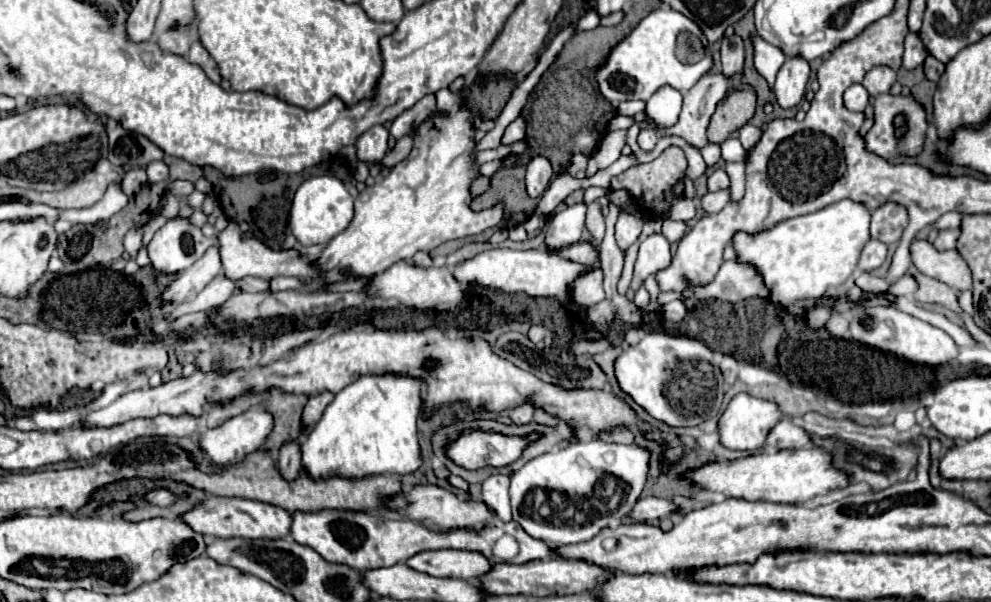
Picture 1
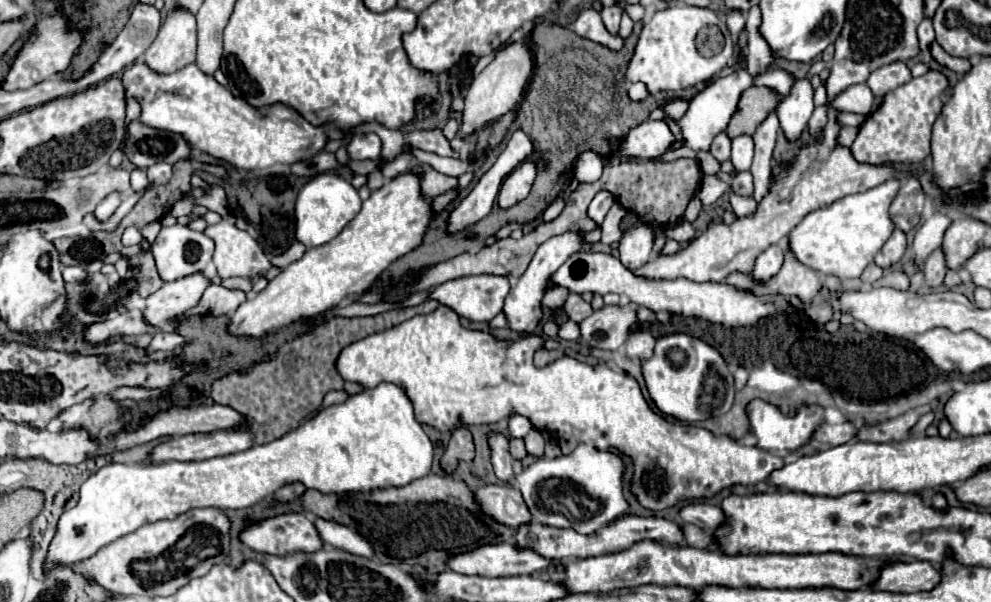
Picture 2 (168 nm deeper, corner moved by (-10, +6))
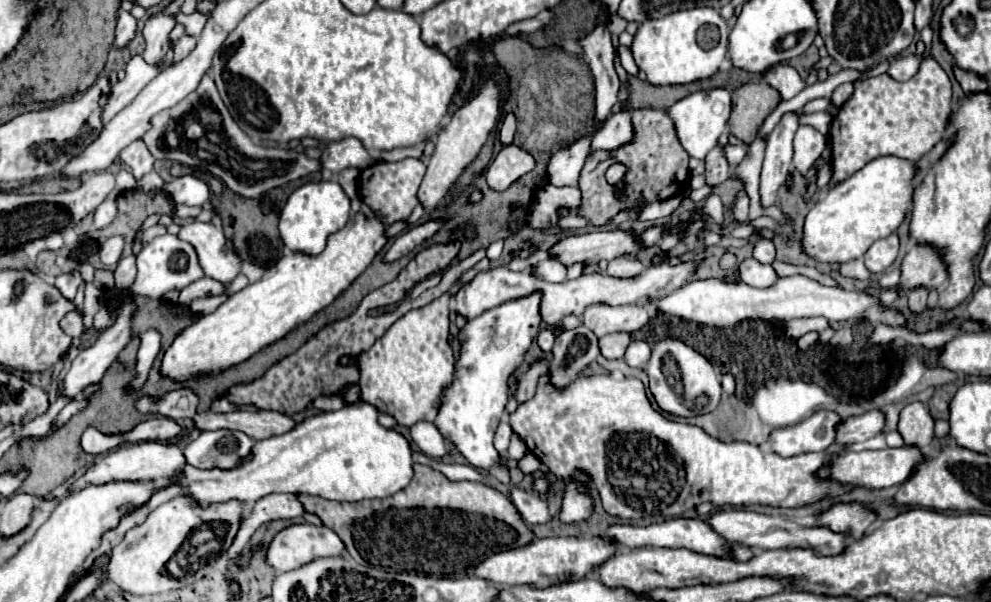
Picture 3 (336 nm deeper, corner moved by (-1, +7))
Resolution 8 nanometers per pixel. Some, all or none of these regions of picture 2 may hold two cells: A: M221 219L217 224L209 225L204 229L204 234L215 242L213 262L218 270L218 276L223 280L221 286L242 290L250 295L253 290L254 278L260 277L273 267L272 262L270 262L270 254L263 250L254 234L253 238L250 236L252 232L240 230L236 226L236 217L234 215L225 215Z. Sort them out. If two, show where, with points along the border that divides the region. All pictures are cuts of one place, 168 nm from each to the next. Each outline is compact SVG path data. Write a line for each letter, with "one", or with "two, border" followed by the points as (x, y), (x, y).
A: two, border (253, 278), (232, 276), (227, 277), (223, 281)

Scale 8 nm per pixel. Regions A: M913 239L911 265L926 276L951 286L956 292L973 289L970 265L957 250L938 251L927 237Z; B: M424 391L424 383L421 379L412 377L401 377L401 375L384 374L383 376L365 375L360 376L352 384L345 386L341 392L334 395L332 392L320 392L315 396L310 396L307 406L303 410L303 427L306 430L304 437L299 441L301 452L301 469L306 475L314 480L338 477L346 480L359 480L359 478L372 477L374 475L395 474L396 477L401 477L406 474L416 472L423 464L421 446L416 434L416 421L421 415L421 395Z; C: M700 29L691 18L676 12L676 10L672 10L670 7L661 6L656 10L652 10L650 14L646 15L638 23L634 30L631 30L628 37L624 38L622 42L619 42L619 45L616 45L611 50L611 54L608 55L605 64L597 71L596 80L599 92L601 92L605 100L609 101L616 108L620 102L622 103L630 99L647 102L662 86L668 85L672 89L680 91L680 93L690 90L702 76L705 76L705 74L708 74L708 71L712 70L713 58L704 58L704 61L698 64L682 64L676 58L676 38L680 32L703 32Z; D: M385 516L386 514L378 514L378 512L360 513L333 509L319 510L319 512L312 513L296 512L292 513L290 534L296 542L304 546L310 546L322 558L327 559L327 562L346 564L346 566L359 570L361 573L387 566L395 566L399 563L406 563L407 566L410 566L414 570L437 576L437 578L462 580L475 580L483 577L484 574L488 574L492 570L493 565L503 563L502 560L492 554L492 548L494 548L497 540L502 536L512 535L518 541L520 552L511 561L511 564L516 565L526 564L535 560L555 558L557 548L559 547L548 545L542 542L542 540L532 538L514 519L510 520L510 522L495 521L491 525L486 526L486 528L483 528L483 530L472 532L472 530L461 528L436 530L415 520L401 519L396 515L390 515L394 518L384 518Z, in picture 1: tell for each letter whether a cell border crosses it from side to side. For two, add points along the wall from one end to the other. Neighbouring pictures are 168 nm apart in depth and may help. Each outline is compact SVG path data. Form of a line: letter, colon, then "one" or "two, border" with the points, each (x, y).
A: one
B: two, border (335, 395), (325, 406), (315, 424), (307, 428)
C: one
D: two, border (406, 562), (412, 555), (420, 551), (452, 547), (477, 550), (493, 564)

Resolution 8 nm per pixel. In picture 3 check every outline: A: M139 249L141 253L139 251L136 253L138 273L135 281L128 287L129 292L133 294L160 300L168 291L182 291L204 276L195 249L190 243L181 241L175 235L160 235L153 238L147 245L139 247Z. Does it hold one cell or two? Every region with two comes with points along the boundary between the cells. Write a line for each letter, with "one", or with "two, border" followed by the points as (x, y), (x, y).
A: one

